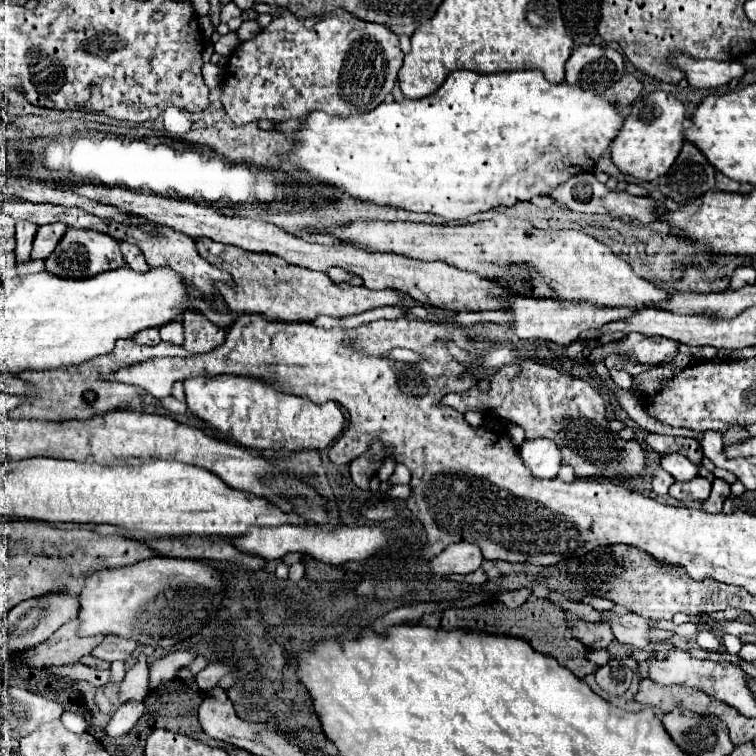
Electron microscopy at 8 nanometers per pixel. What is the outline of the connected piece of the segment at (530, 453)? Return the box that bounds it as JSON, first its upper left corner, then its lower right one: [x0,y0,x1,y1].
[522,439,562,479]

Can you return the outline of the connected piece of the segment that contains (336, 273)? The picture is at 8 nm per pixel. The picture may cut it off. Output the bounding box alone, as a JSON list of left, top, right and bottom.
[326,267,353,283]

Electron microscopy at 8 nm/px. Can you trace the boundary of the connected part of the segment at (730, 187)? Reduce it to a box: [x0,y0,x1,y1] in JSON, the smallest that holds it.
[714,173,740,191]

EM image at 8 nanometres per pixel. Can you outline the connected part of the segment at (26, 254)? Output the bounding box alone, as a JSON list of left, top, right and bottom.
[16,221,38,263]

